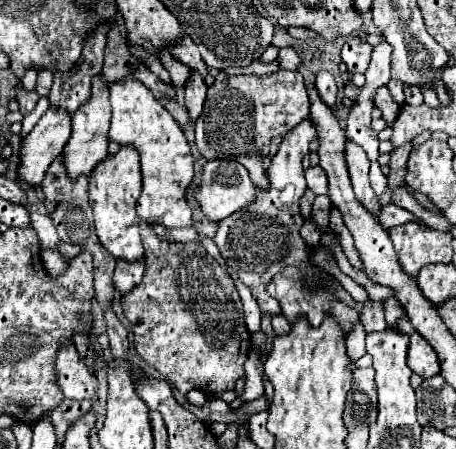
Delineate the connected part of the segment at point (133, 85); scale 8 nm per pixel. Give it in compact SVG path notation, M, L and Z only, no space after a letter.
M134 77L108 83L112 123L108 139L118 145L132 145L140 155L142 165L142 193L136 201L136 211L144 221L154 221L168 229L192 227L192 209L188 207L184 193L194 177L194 157L190 145L174 121L174 117L154 99L152 91Z

